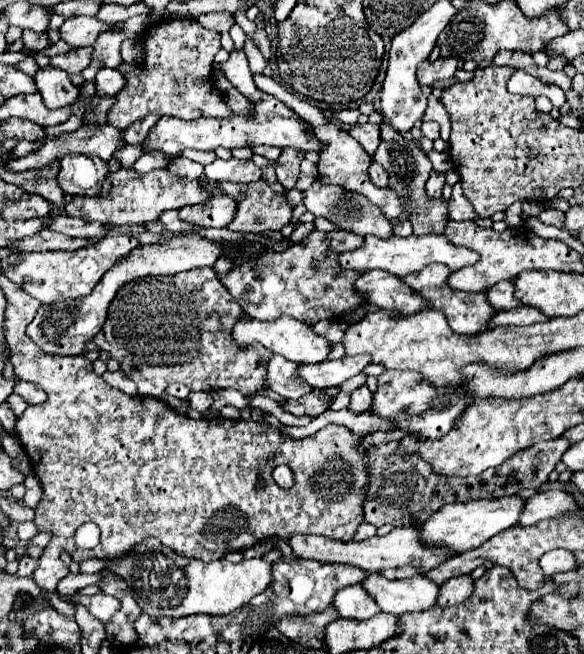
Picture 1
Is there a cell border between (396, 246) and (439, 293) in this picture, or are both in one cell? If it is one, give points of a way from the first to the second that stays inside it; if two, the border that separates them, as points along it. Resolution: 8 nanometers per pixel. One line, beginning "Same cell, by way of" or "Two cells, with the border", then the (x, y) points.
Two cells, with the border (403, 278), (416, 271), (421, 271), (432, 263), (447, 265), (453, 272)

